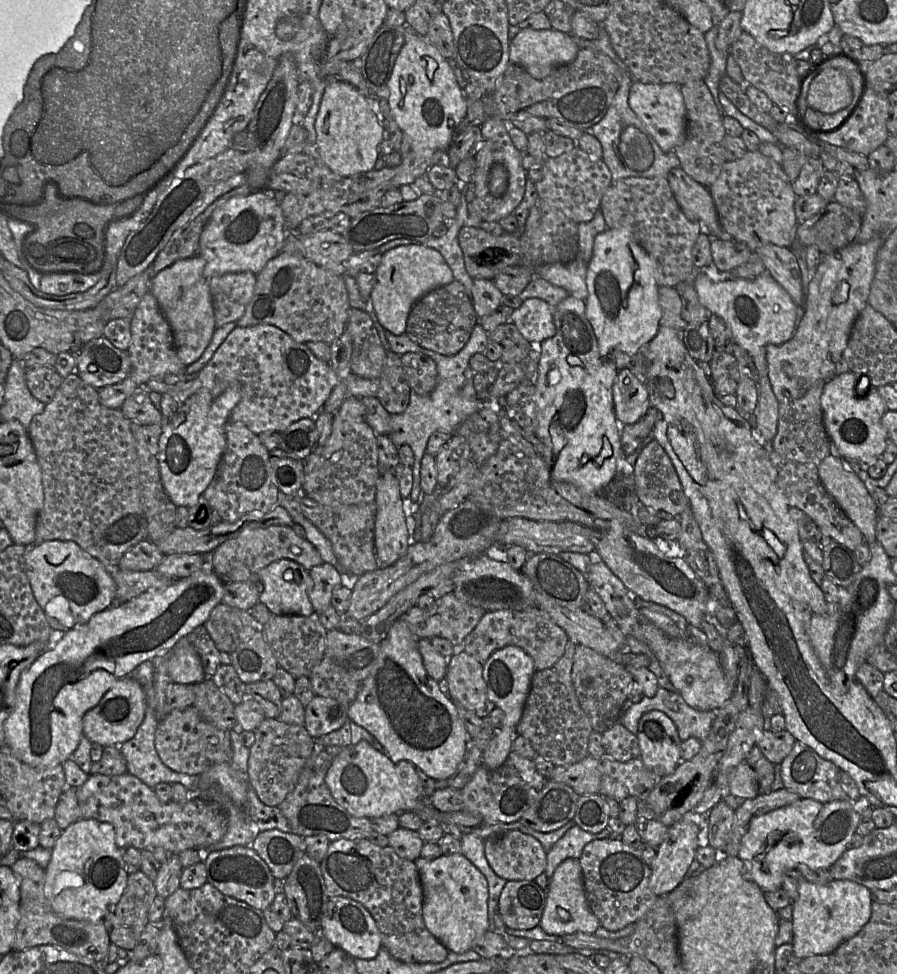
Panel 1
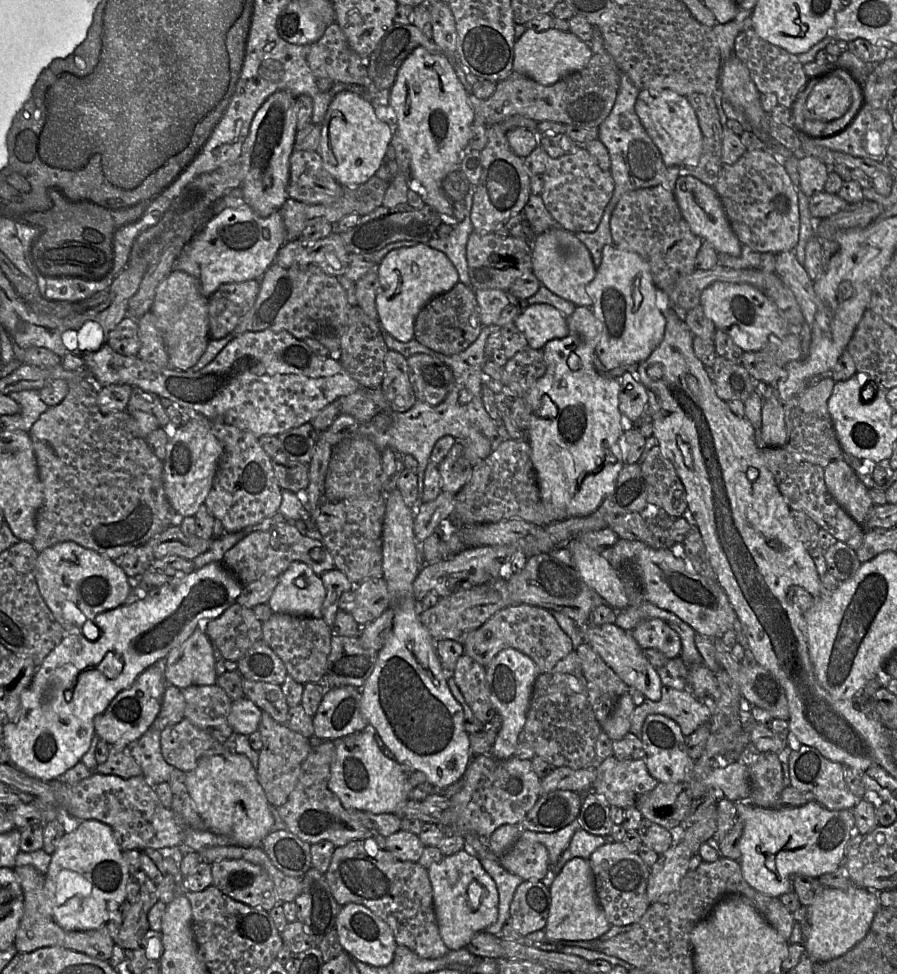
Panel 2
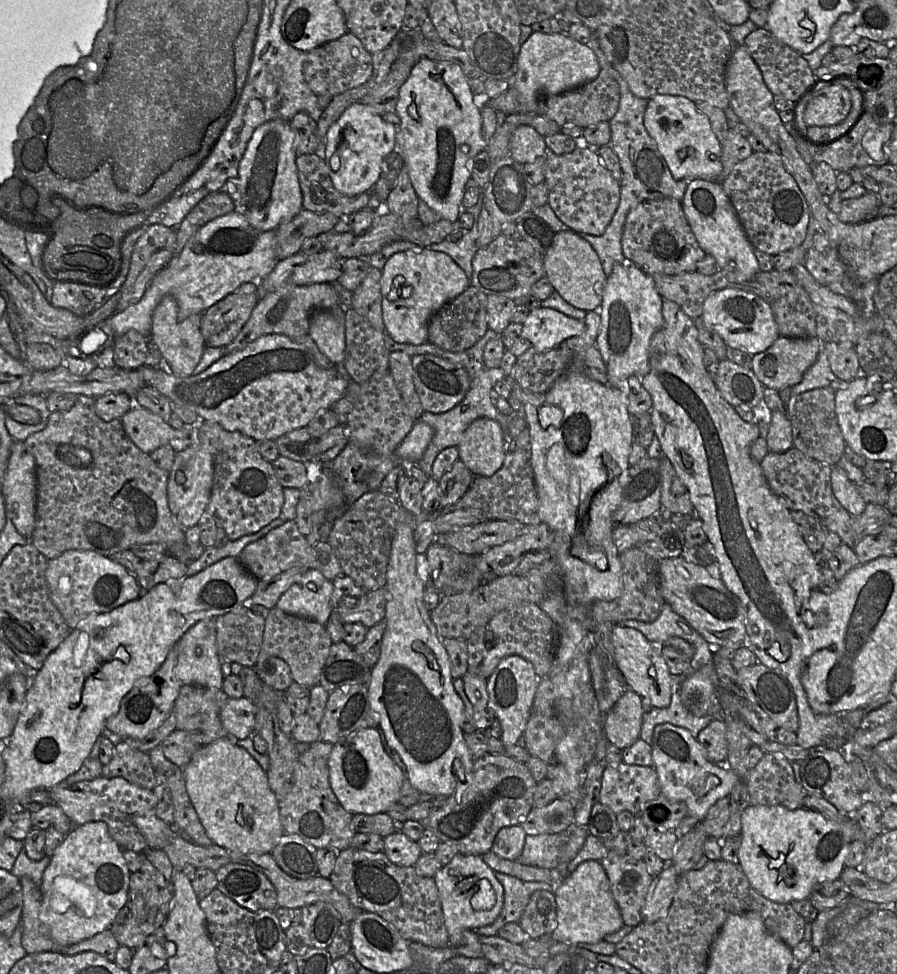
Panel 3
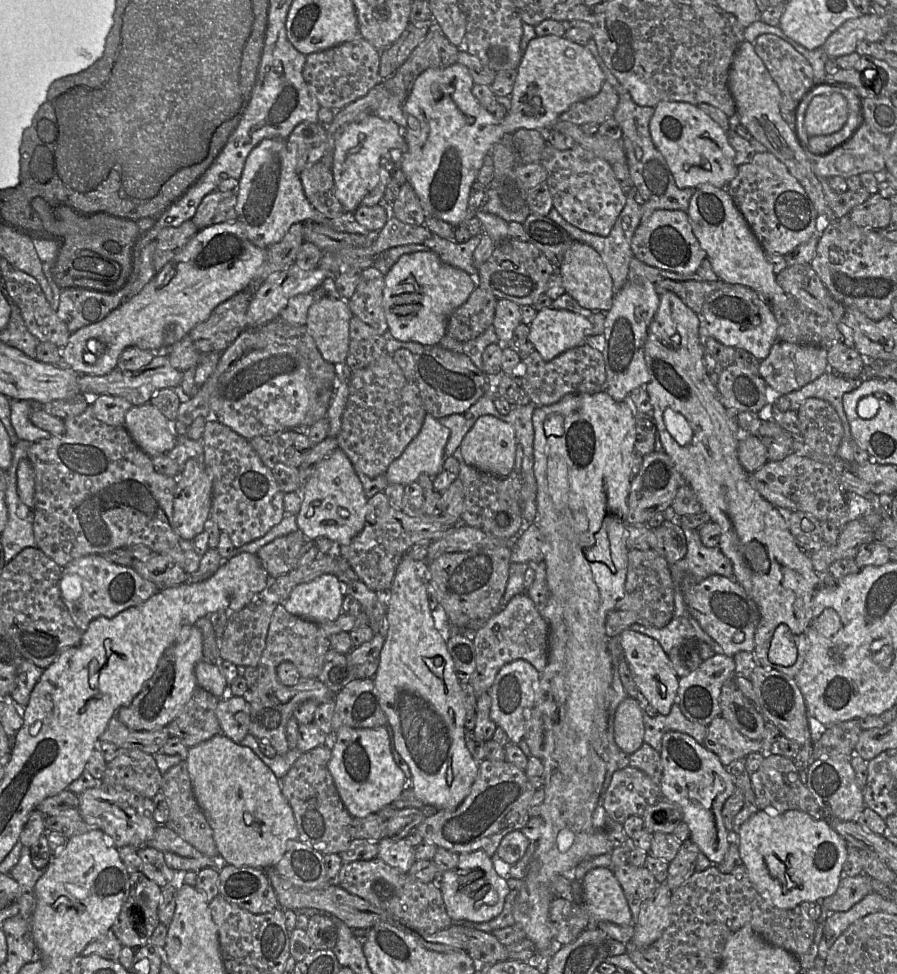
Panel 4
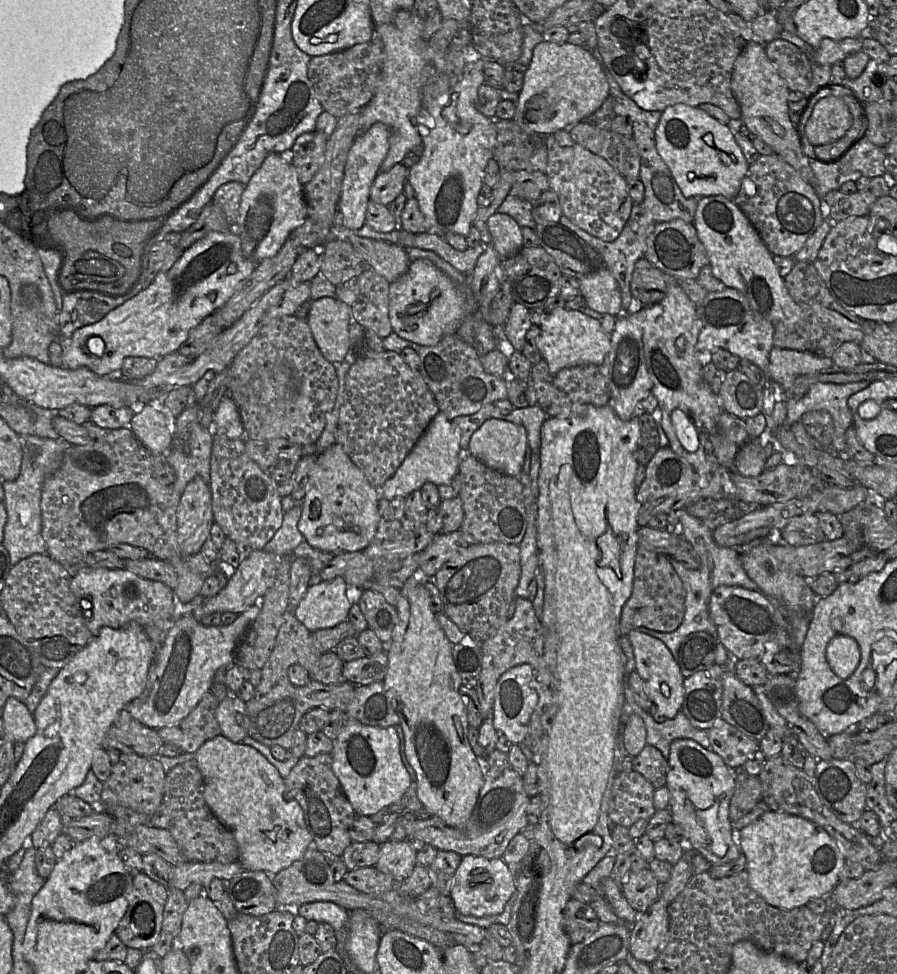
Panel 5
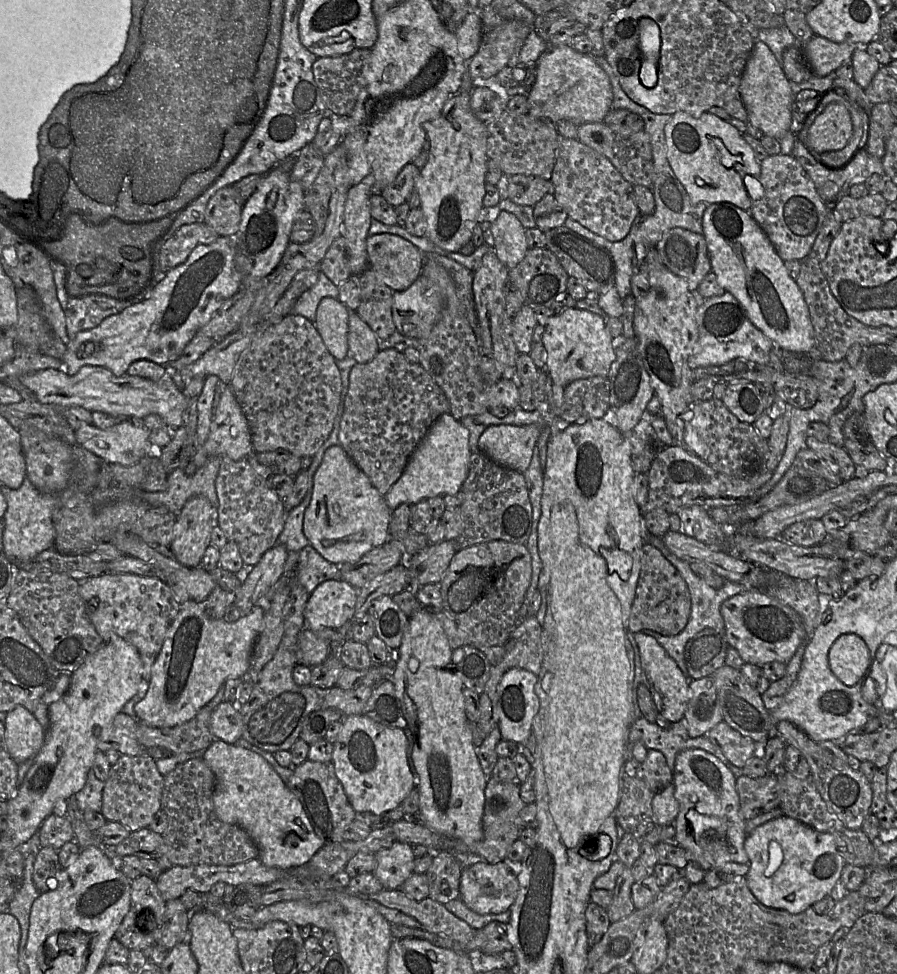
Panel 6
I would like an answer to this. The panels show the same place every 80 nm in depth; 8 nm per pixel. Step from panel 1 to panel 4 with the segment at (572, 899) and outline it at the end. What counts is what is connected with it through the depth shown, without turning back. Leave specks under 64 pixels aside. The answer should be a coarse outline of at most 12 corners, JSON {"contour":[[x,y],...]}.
{"contour":[[597,867],[580,882],[579,899],[600,922],[632,924],[624,892],[612,869]]}

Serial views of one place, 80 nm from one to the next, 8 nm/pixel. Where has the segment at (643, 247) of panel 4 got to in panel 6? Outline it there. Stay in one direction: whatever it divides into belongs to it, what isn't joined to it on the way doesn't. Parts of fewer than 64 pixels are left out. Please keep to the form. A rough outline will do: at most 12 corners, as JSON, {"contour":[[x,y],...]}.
{"contour":[[672,228],[655,249],[693,292],[712,271],[703,234]]}

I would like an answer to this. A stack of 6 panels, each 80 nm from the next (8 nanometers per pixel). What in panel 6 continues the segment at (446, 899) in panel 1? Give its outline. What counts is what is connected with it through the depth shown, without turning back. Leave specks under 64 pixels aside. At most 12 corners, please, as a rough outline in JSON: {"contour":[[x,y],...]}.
{"contour":[[479,860],[462,868],[460,899],[478,914],[515,902],[516,865]]}

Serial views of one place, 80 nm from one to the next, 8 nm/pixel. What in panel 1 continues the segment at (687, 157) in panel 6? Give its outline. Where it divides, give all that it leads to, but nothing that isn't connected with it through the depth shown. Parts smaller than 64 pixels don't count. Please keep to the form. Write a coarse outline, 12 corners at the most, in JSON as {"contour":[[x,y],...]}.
{"contour":[[634,81],[628,103],[664,152],[684,139],[681,86]]}

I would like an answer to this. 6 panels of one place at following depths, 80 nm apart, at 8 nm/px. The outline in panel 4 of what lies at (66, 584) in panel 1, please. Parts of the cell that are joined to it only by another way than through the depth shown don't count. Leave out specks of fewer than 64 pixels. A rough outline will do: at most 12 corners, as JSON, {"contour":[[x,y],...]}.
{"contour":[[96,554],[62,568],[59,588],[82,632],[160,590]]}

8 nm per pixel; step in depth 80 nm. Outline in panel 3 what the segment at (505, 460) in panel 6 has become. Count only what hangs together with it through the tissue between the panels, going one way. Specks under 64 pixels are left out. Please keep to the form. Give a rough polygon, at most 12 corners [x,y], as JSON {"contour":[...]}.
{"contour":[[478,418],[459,459],[473,475],[501,468],[509,443],[497,421]]}

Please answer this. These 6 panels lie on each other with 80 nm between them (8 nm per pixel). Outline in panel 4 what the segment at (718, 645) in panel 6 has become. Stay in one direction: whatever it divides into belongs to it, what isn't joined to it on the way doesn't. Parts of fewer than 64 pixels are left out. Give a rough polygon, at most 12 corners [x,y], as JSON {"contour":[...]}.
{"contour":[[686,638],[668,657],[681,678],[716,653],[709,644]]}

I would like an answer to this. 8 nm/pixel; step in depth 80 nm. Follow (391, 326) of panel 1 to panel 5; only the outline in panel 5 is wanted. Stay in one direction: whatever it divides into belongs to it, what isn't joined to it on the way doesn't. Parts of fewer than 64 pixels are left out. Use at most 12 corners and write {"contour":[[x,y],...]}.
{"contour":[[431,262],[389,284],[394,333],[422,346],[454,334],[466,300]]}

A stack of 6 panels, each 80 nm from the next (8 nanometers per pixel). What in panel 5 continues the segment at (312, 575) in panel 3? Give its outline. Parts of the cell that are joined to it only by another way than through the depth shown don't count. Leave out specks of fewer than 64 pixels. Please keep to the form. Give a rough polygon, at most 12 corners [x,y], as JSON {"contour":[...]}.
{"contour":[[342,577],[313,582],[293,613],[311,632],[348,620]]}

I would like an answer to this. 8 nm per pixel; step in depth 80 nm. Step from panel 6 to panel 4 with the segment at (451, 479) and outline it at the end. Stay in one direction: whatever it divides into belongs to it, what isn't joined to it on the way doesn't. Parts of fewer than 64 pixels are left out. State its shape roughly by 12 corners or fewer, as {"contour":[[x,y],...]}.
{"contour":[[426,414],[419,433],[389,465],[406,486],[442,470],[447,427]]}

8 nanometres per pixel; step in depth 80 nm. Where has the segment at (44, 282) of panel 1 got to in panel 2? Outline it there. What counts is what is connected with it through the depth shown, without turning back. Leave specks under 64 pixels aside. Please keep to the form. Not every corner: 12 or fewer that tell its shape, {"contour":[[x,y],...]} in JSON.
{"contour":[[112,270],[99,281],[47,279],[45,297],[80,302],[109,289]]}

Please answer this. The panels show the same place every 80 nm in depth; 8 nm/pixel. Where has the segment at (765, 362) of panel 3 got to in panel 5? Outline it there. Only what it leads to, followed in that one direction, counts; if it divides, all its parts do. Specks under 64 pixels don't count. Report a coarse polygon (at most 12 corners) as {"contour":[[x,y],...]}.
{"contour":[[774,346],[768,377],[788,389],[798,376],[832,365],[828,357]]}

